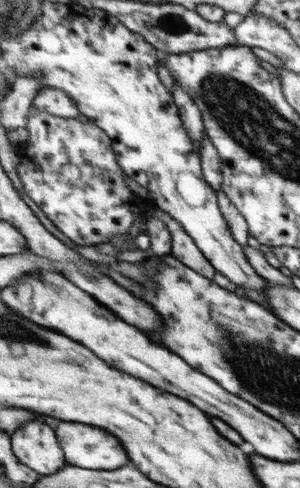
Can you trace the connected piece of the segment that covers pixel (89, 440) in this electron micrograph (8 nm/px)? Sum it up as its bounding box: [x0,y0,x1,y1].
[58,423,128,471]

